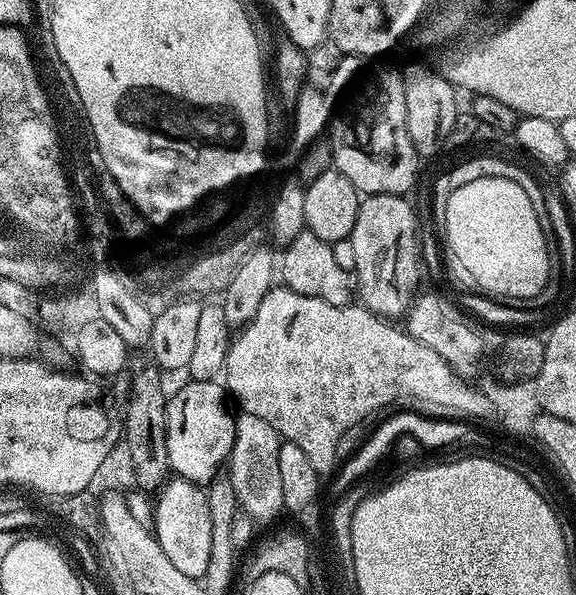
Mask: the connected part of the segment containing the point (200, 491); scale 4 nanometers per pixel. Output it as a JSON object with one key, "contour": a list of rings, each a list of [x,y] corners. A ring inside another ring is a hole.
{"contour":[[[170,478],[156,496],[154,515],[153,532],[172,564],[190,573],[206,570],[212,553],[212,524],[206,490],[194,481]]]}

